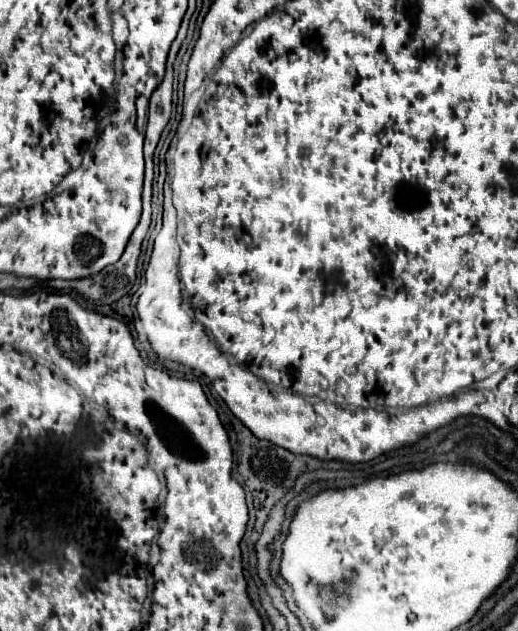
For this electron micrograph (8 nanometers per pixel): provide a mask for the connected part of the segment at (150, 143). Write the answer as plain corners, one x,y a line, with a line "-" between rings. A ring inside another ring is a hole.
169,71
163,79
163,83
157,87
157,91
151,95
149,101
148,123
143,145
143,157
145,157
145,177
153,179
153,151
161,137
161,131
171,119
173,109
173,73

